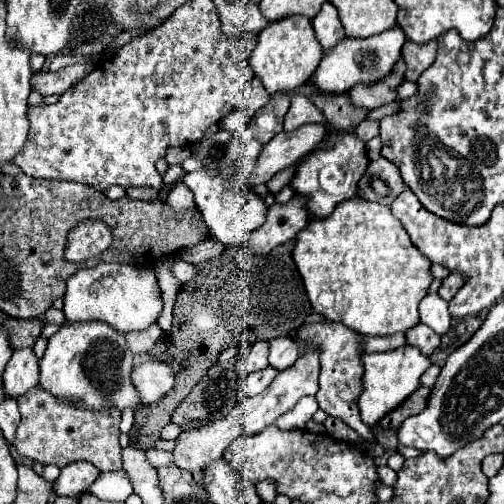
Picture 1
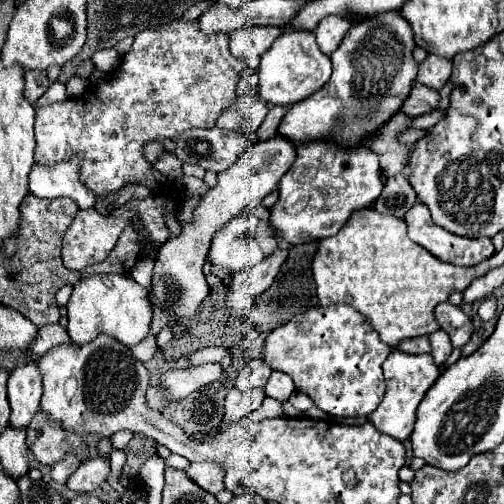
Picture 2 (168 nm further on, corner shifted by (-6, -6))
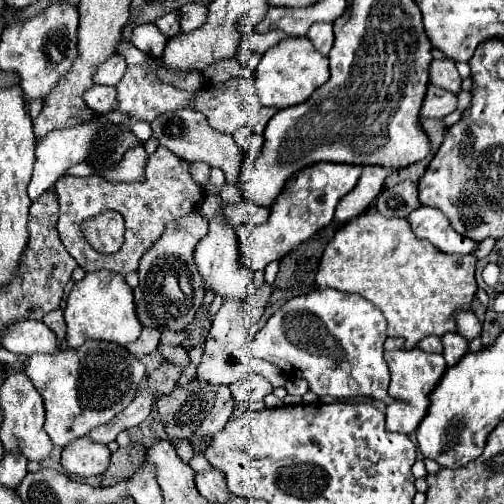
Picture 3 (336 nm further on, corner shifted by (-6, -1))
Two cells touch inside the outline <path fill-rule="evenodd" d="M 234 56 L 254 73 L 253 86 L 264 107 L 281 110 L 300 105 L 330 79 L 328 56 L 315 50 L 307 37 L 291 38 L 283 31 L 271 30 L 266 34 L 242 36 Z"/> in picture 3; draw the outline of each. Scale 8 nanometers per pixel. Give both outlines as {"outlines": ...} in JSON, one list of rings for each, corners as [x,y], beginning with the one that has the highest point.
{"outlines":[[[[271,30],[266,34],[252,34],[241,37],[236,54],[241,65],[254,72],[266,52],[273,46],[278,46],[288,35],[283,31]]],[[[287,36],[266,52],[253,73],[253,86],[261,105],[281,110],[307,101],[315,90],[327,83],[330,79],[329,58],[315,50],[307,37]]]]}

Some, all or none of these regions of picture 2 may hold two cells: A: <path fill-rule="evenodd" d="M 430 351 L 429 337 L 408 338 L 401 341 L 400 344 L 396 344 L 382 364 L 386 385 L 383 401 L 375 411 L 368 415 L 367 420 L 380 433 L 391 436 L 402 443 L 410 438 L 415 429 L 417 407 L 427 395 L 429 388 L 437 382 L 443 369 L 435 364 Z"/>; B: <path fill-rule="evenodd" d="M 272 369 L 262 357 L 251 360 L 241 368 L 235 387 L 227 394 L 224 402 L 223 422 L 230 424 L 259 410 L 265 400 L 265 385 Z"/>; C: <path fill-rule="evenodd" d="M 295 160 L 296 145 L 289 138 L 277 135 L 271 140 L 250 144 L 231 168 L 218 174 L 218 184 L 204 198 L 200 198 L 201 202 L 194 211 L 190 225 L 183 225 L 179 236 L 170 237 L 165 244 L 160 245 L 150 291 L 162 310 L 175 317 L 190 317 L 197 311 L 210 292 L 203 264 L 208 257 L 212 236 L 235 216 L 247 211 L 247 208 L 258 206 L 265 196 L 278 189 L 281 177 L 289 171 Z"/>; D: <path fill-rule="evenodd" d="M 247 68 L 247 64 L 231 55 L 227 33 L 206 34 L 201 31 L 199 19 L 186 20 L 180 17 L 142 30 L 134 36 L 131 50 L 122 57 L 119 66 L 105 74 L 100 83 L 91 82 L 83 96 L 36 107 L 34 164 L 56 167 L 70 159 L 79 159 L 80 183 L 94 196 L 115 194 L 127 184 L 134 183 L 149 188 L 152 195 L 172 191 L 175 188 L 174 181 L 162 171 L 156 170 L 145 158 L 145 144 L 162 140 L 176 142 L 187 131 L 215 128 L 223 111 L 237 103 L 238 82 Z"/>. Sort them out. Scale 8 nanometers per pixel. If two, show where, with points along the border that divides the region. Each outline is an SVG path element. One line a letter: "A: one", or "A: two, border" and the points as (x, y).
A: two, border (393, 349), (411, 354), (429, 353)
B: two, border (235, 387), (245, 391), (252, 387), (263, 387)
C: one
D: one

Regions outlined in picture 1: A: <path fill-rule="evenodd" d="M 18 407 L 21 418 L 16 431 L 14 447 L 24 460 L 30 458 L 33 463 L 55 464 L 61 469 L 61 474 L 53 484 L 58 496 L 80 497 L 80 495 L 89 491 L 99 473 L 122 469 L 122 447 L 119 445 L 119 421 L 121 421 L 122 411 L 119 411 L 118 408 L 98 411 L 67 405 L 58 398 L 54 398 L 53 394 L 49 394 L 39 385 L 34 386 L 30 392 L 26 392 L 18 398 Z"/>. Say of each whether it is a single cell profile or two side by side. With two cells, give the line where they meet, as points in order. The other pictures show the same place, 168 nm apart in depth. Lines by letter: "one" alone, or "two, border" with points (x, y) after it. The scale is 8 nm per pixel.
A: two, border (60, 468), (73, 460), (85, 460), (90, 461), (100, 472)

